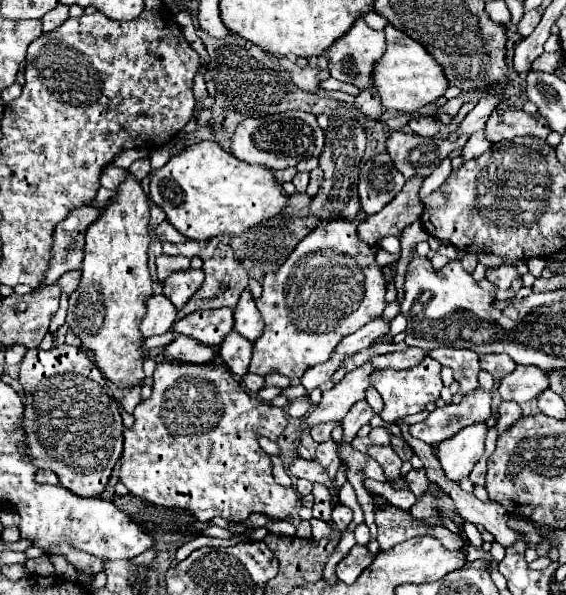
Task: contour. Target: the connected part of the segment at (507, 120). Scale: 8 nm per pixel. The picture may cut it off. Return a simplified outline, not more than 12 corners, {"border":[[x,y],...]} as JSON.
{"border":[[494,110],[484,126],[490,142],[516,136],[546,140],[550,128],[538,114]]}

